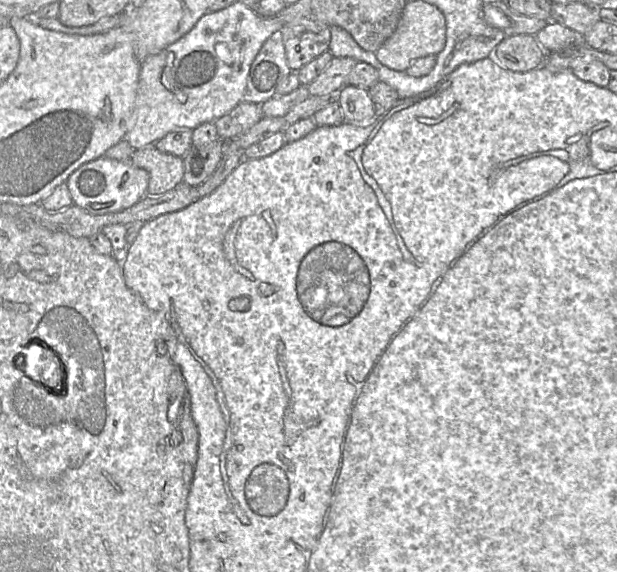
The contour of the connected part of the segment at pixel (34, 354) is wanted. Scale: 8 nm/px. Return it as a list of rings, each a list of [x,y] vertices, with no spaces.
[[[31,343],[25,350],[26,362],[24,370],[31,379],[41,382],[49,387],[56,387],[64,383],[63,377],[58,377],[60,359],[50,353],[43,346]]]

